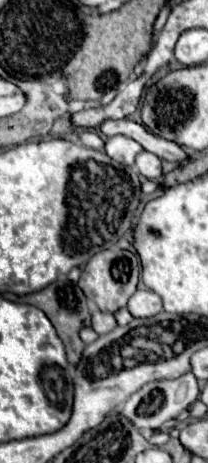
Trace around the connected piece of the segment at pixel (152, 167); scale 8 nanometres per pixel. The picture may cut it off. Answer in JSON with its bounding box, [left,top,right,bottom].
[135,150,163,180]

